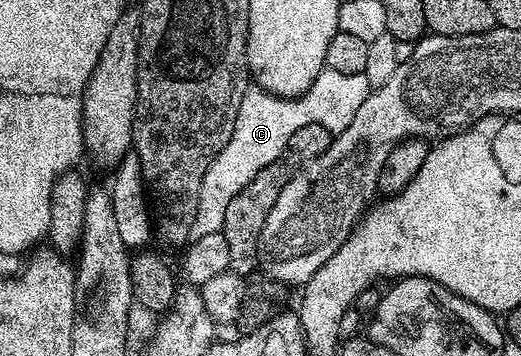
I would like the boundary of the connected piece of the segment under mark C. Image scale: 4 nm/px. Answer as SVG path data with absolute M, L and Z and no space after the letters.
M326 67L321 75L317 75L309 91L300 97L278 97L258 87L248 88L245 99L241 99L241 111L237 111L237 123L233 123L233 135L229 135L229 143L221 147L202 180L190 242L222 232L229 199L233 199L253 176L281 156L296 131L309 127L309 123L321 123L321 127L333 135L345 131L345 127L353 123L353 115L357 115L372 88L364 73L341 75L341 71Z

